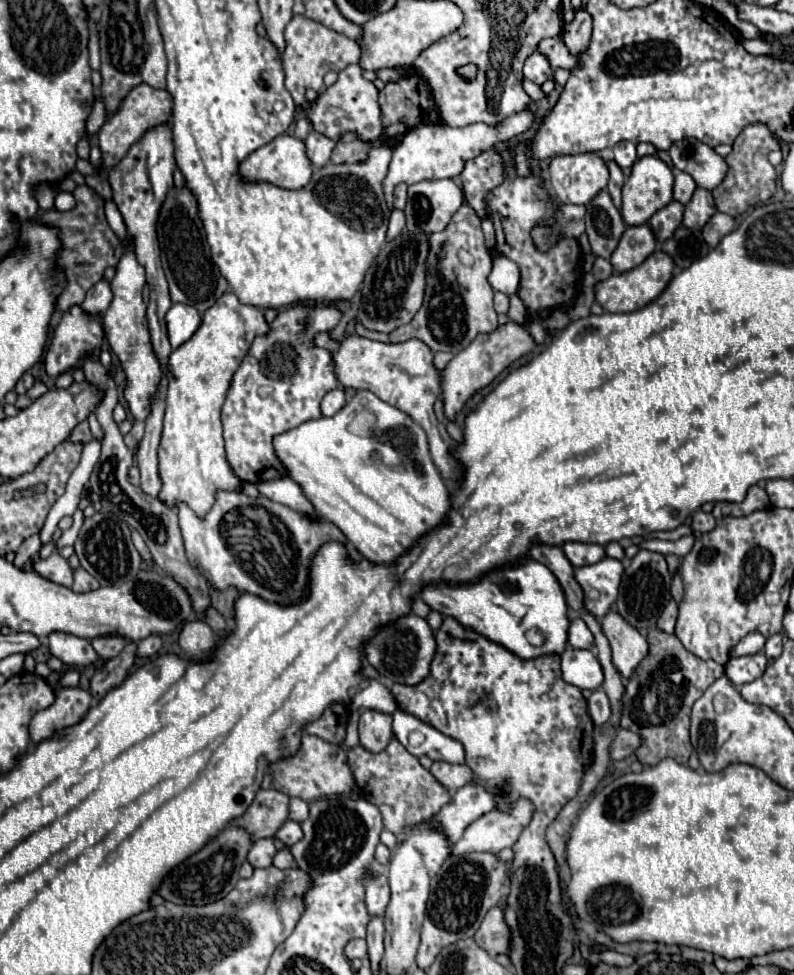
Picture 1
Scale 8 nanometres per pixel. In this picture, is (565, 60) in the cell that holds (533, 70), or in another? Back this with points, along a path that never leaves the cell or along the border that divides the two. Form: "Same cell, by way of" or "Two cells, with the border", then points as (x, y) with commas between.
Two cells, with the border (537, 51), (538, 53), (541, 53), (542, 55), (544, 55), (544, 57), (546, 57), (548, 63), (550, 64), (550, 67), (553, 69), (553, 72)

